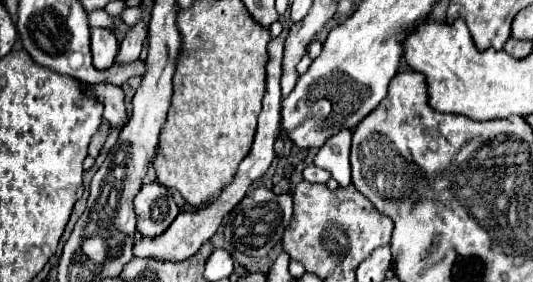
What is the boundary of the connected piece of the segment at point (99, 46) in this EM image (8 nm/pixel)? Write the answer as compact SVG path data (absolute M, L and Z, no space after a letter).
M92 29L92 57L96 69L114 65L118 53L118 39L110 29Z

